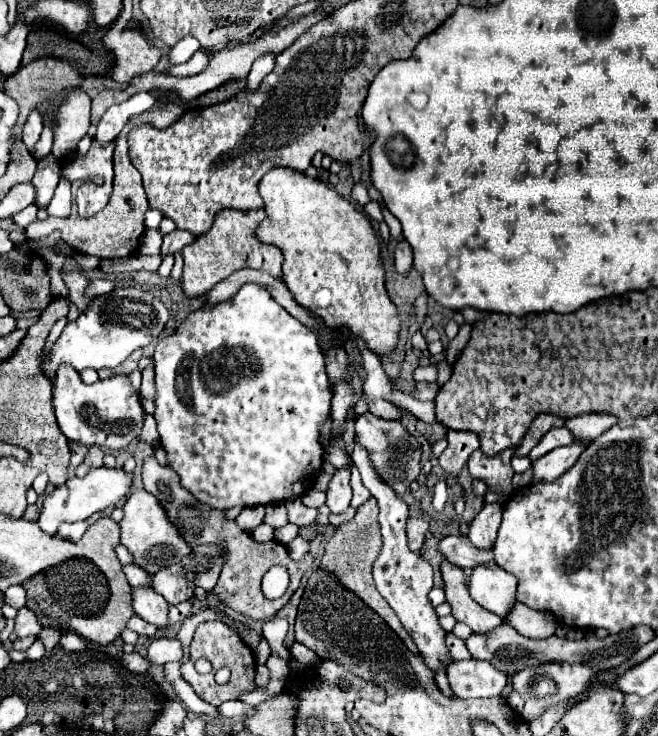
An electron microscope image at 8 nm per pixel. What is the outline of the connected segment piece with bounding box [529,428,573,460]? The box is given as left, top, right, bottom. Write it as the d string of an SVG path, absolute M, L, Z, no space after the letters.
M553 428L551 432L547 432L543 436L543 440L539 440L539 444L529 452L529 458L531 460L537 460L541 456L545 456L547 452L559 448L559 446L569 446L573 444L573 436L567 428Z

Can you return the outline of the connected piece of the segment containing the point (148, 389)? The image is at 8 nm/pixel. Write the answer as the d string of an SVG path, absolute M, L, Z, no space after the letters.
M149 364L143 370L143 384L141 384L141 398L145 412L153 415L155 411L155 386L154 386L154 370L155 366Z

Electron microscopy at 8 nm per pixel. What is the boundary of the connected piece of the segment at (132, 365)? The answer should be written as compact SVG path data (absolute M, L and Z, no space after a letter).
M137 350L137 352L133 352L123 364L119 364L117 368L113 368L113 370L103 370L103 372L99 372L99 376L115 376L115 374L131 374L135 368L137 368L137 362L139 362L139 358L143 356L143 350Z

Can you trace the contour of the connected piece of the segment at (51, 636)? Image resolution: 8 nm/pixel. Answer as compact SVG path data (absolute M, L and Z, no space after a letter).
M43 628L43 632L37 636L37 640L39 642L43 642L43 646L45 646L45 656L49 656L51 652L53 652L53 648L59 644L59 638L61 638L61 632L57 632L57 630L47 630L47 628Z

